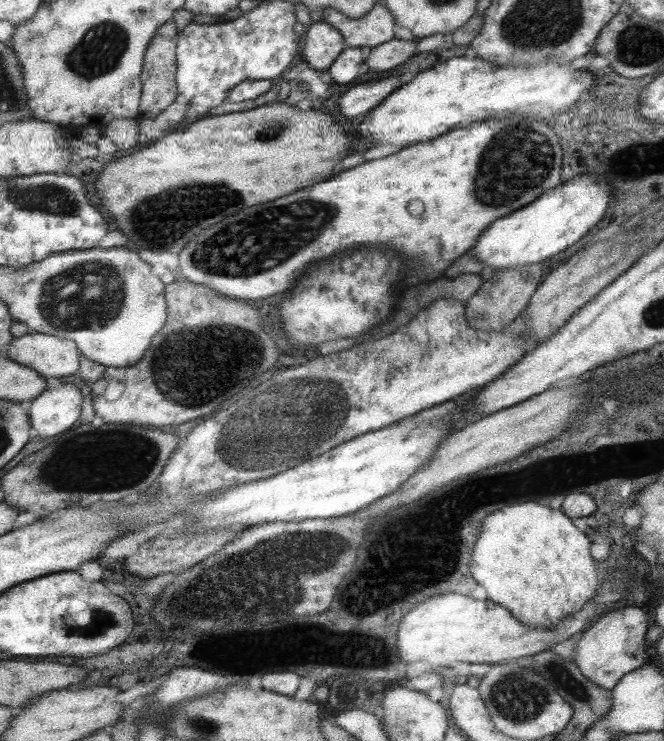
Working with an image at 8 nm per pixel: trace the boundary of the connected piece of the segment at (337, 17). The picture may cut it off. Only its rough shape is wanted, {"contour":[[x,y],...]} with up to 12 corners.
{"contour":[[382,4],[361,18],[321,9],[349,47],[394,39],[392,13]]}

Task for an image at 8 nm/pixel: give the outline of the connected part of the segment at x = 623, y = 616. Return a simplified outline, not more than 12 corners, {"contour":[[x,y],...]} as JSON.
{"contour":[[606,613],[584,629],[572,662],[611,691],[646,663],[647,616]]}

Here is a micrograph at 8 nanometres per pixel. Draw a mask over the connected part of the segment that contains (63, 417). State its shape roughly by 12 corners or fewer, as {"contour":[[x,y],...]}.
{"contour":[[63,380],[32,400],[27,413],[39,438],[77,420],[81,394]]}

